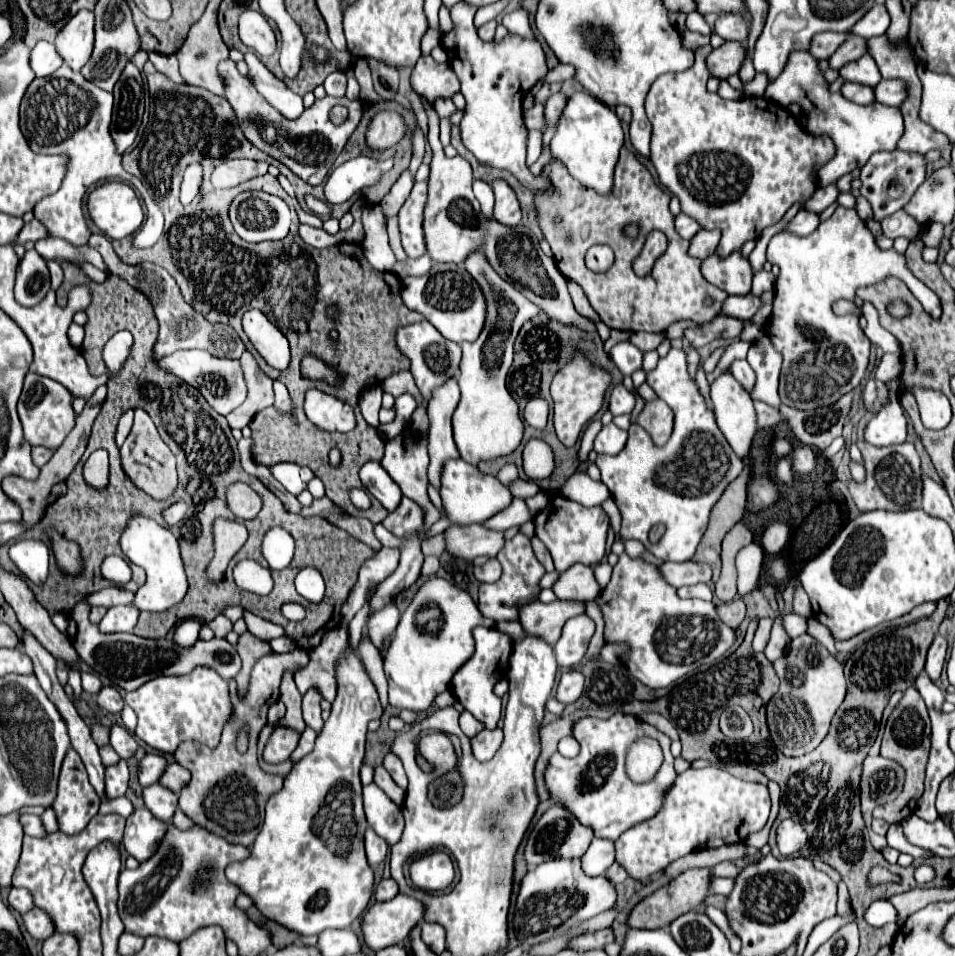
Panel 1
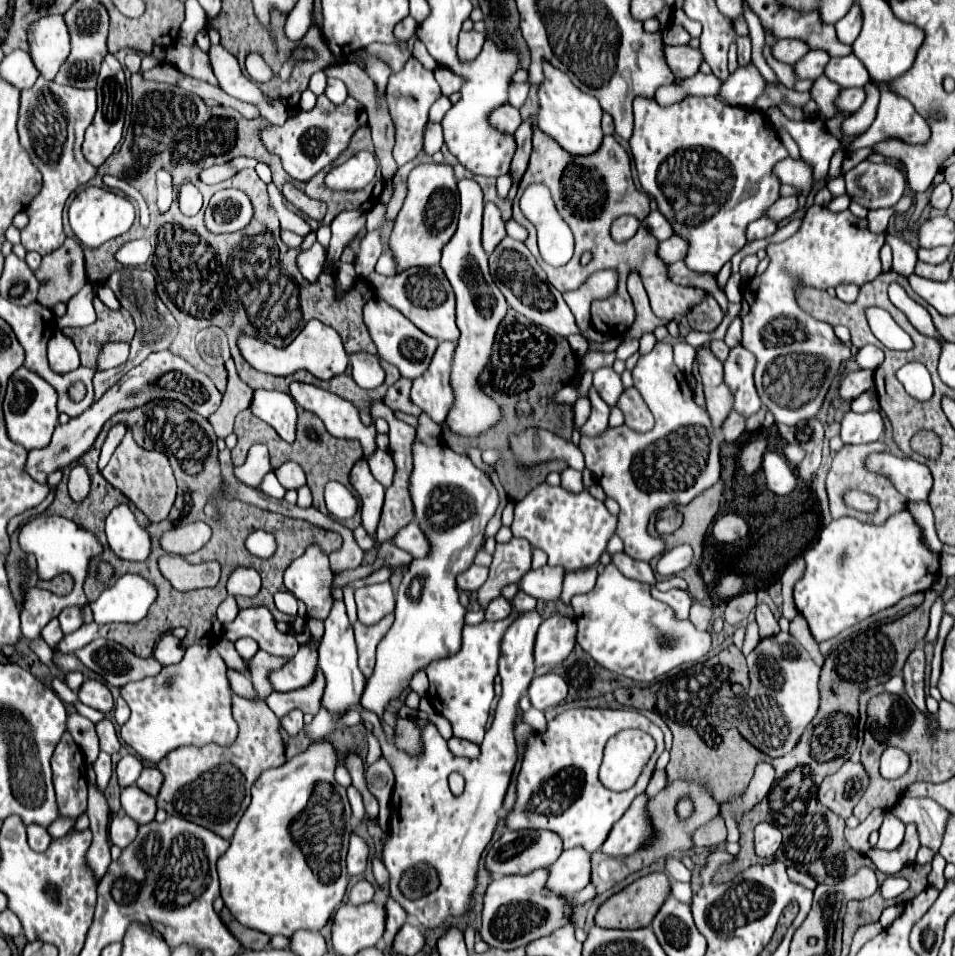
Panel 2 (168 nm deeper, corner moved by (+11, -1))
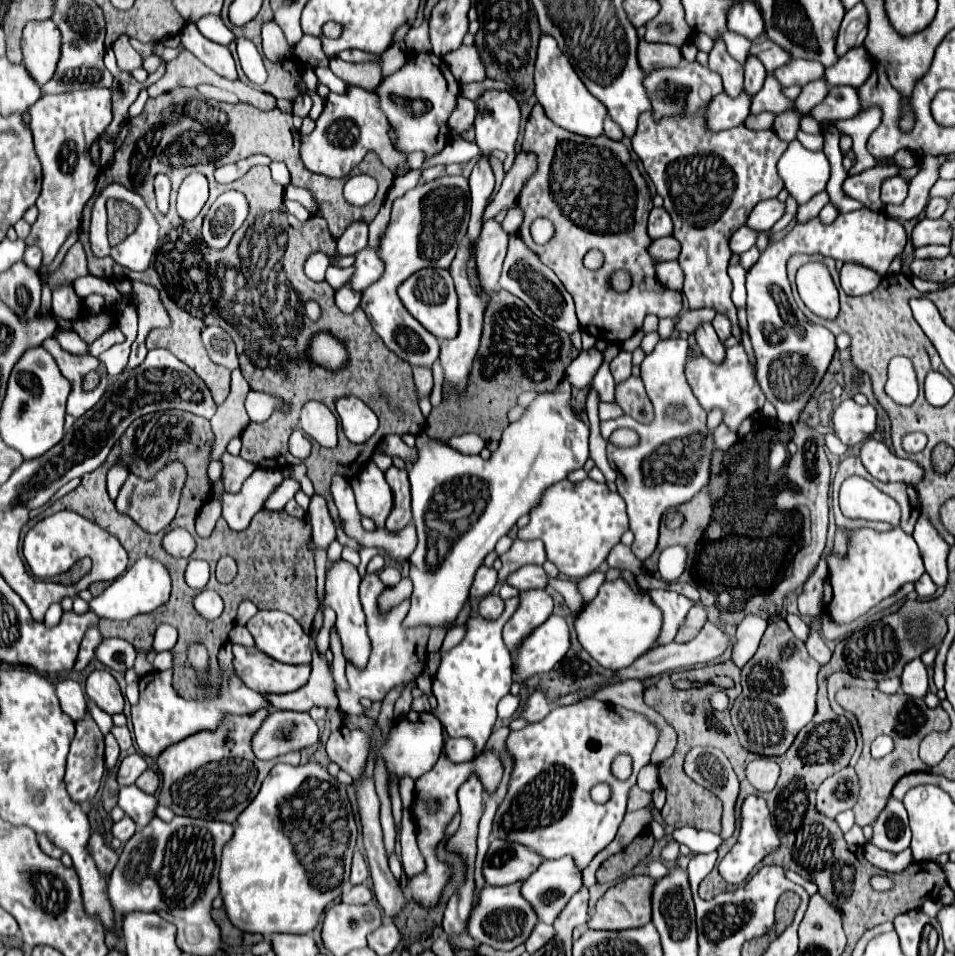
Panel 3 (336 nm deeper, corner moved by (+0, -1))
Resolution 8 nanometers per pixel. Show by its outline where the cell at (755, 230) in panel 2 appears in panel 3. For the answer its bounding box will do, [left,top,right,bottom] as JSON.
[730,227,756,253]

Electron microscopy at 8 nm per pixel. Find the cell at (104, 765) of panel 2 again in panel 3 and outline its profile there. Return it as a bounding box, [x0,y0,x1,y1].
[106,735,120,769]

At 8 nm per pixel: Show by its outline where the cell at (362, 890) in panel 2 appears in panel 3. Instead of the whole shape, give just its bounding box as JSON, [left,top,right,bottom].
[342,885,372,905]

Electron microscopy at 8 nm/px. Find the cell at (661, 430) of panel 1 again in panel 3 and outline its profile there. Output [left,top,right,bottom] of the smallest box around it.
[616,377,654,423]

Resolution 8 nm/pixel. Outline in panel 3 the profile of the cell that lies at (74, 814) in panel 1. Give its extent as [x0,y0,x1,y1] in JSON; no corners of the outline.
[66,711,104,803]

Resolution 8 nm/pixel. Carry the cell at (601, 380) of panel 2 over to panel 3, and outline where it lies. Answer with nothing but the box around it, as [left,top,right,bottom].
[610,349,632,383]

